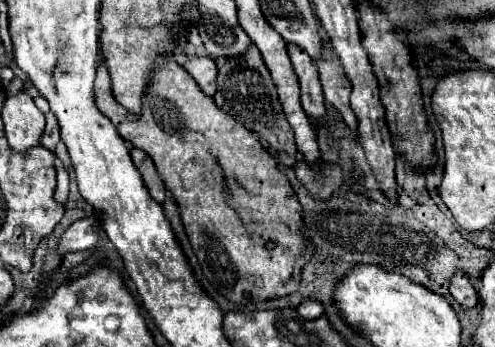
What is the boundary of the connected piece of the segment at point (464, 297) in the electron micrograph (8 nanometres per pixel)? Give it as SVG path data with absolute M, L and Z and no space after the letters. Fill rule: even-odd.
M457 270L453 276L451 276L451 284L449 284L449 292L451 296L463 306L463 308L473 308L477 306L479 302L479 296L477 296L477 290L473 288L473 282L471 282L471 276Z

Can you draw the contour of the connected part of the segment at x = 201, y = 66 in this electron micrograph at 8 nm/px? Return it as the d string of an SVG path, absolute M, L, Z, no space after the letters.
M197 56L197 58L189 60L185 68L207 96L215 96L215 90L217 90L217 64L215 64L213 58Z

